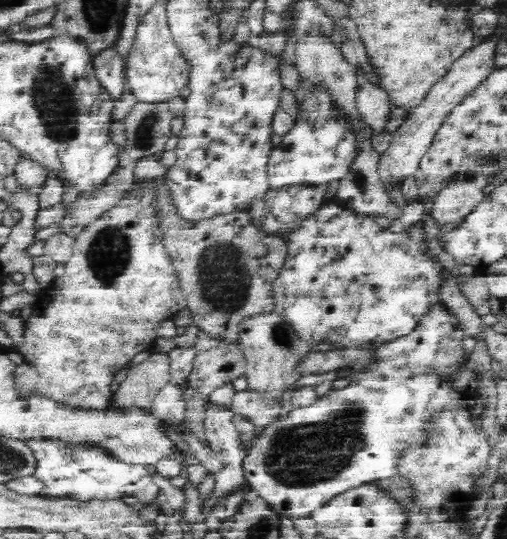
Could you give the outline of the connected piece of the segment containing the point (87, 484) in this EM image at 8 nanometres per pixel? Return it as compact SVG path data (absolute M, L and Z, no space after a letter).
M28 440L28 447L38 459L38 468L33 472L38 479L46 483L40 495L72 497L72 499L114 500L124 496L137 498L137 508L154 506L158 502L159 488L152 481L151 475L142 464L126 464L112 458L101 448L76 448L57 440Z

